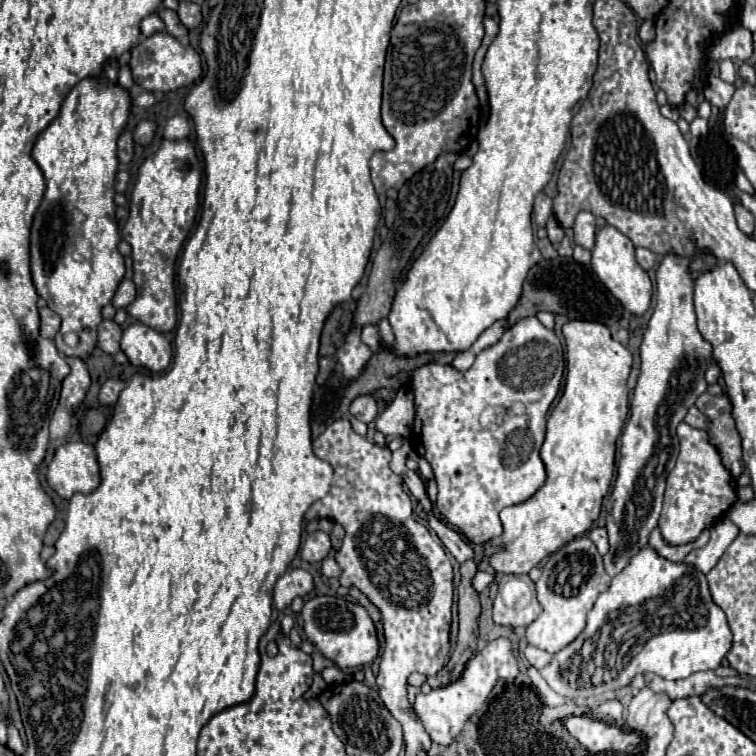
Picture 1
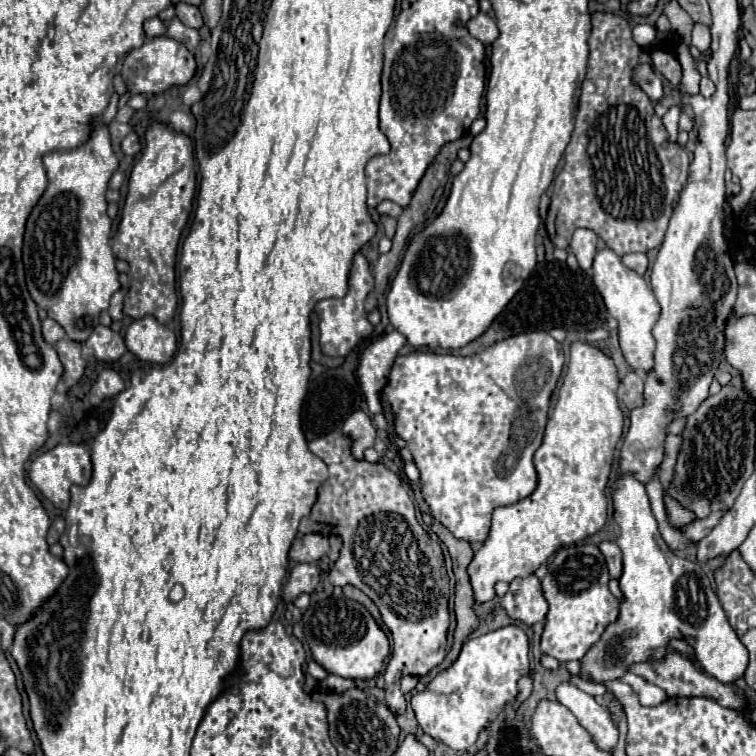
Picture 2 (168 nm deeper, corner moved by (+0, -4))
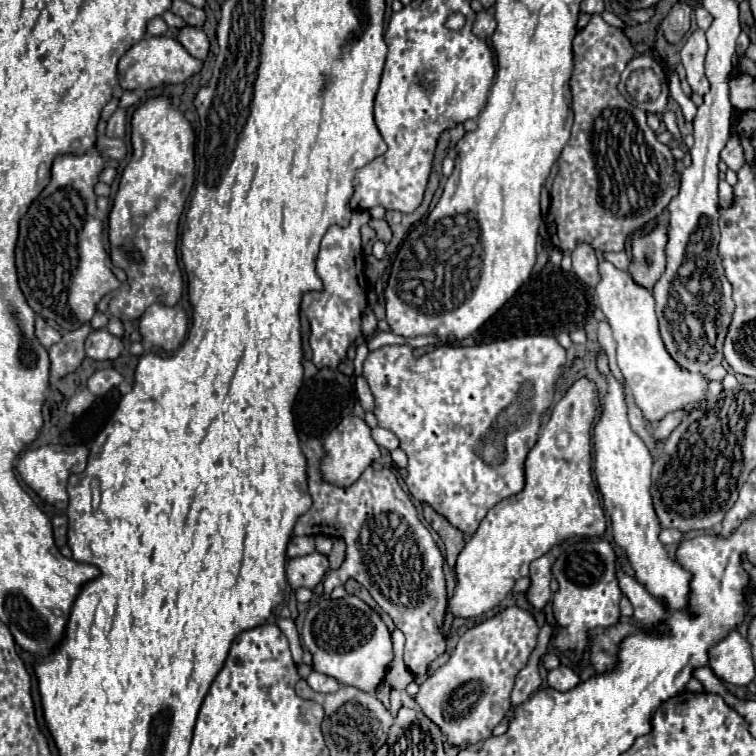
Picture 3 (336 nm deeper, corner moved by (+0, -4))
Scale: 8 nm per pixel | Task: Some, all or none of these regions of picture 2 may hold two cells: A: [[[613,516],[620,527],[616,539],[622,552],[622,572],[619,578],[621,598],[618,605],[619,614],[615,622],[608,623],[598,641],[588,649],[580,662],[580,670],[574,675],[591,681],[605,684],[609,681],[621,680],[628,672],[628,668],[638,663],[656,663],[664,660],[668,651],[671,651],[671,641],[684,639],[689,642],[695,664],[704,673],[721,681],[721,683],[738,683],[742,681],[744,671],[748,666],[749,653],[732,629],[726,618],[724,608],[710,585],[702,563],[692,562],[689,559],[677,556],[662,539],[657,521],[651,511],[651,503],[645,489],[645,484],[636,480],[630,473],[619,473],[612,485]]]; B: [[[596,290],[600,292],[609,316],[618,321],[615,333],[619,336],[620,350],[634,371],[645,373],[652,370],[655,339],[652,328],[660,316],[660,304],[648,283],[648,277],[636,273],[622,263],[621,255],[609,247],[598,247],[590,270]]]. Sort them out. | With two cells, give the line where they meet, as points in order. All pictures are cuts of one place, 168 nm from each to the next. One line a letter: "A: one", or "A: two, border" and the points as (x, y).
A: one
B: one

